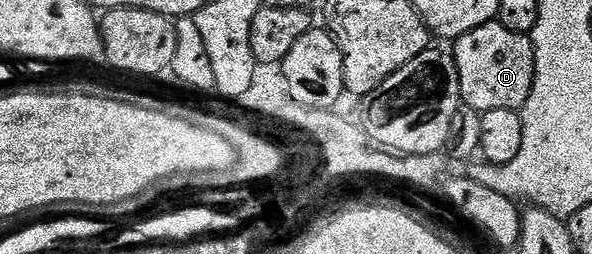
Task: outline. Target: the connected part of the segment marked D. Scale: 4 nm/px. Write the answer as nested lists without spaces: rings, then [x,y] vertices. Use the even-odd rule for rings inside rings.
[[[500,22],[485,23],[453,40],[452,54],[460,77],[462,102],[477,111],[512,109],[521,112],[528,101],[536,73],[534,40],[530,35],[512,33]]]

